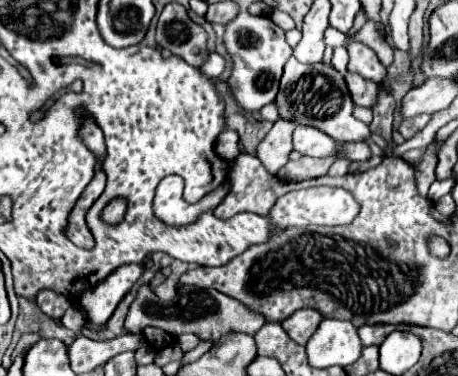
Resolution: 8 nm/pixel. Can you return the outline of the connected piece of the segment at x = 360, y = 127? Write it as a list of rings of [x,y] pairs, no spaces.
[[[290,58],[284,66],[284,76],[280,80],[280,90],[274,102],[282,120],[290,120],[302,126],[314,126],[340,142],[372,139],[382,149],[384,156],[393,156],[392,146],[388,145],[387,141],[377,134],[372,134],[368,125],[354,118],[354,102],[346,78],[330,64],[302,64],[296,58]]]

